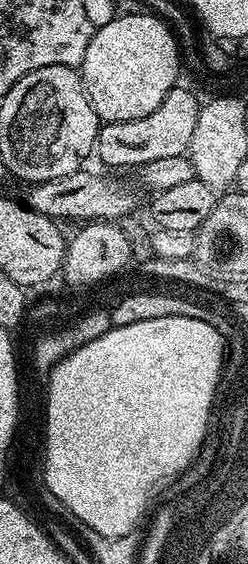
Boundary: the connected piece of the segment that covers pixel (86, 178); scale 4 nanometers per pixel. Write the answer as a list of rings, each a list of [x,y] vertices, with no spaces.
[[[82,167],[76,173],[62,175],[62,179],[50,179],[31,186],[26,198],[29,209],[38,211],[42,215],[75,223],[91,223],[94,221],[119,222],[136,205],[136,193],[132,189],[120,189],[116,181],[103,177],[100,173],[87,173]]]

